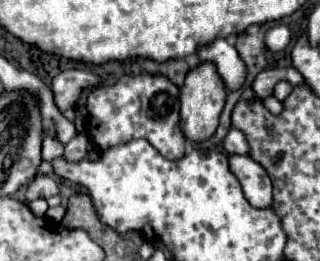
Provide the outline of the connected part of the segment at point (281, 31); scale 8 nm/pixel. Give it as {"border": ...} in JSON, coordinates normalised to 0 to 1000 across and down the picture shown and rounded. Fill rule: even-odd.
{"border":[[[859,96],[828,134],[828,165],[847,195],[884,195],[897,180],[903,149],[909,149],[909,134],[903,134],[897,96]]]}

